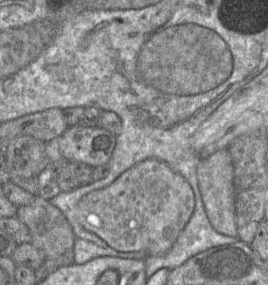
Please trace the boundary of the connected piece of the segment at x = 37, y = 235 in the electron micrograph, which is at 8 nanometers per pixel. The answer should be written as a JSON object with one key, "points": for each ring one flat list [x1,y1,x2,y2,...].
{"points":[[36,195,30,204,18,207,16,217,27,226,31,234,30,243,43,253,46,261,52,261,58,267,74,263,75,235,73,228,62,211,49,200]]}

